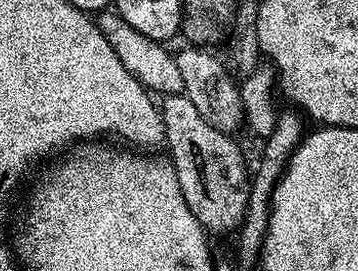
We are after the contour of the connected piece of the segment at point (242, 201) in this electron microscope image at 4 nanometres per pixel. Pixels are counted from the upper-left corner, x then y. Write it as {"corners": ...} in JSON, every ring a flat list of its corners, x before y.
{"corners":[[168,95,161,100,160,110,164,121,164,133,166,134,165,146,170,147,168,158,176,169,176,177,180,181,180,193,184,193,184,201,188,201,188,209,200,221,200,225,211,236,226,235,237,232,246,217,248,201,250,200,251,172,246,171,246,159,238,148,237,138,233,134,226,134,200,117,199,110,192,105,187,95]]}

